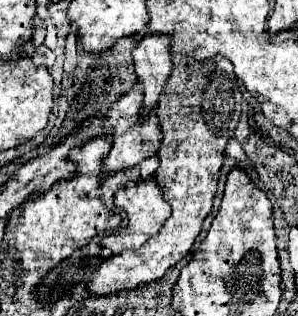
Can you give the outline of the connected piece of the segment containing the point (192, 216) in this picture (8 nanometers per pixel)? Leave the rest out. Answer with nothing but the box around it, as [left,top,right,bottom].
[84,55,242,297]

